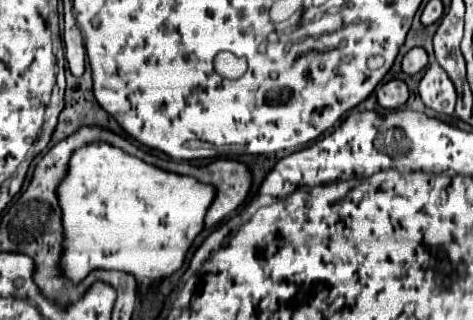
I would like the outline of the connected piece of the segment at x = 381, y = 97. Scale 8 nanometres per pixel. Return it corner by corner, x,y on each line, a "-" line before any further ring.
392,79
392,81
384,83
382,87
378,87
376,97
378,97
380,107
398,109
408,101
408,85
400,79

